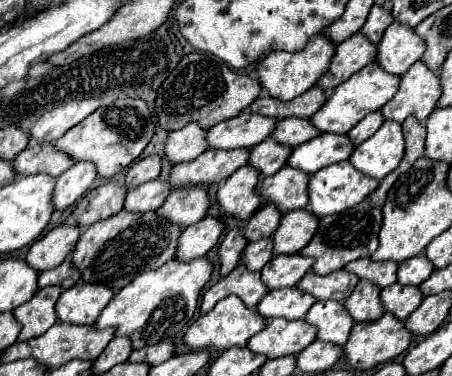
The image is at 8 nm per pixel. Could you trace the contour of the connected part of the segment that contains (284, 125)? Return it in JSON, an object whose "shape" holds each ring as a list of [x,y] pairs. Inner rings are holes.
{"shape":[[[278,120],[276,130],[272,134],[274,140],[278,140],[280,144],[288,144],[292,148],[316,138],[316,128],[312,128],[312,124],[308,124],[308,120]]]}

